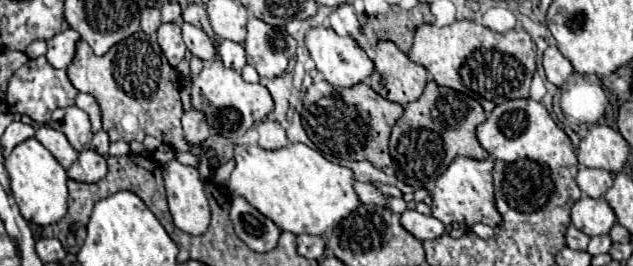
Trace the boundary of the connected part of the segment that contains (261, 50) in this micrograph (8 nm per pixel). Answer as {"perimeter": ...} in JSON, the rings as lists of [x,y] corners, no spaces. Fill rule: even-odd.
{"perimeter":[[[251,16],[247,24],[245,52],[247,62],[259,72],[259,76],[275,78],[287,70],[289,58],[295,54],[297,42],[283,30],[265,24]]]}

